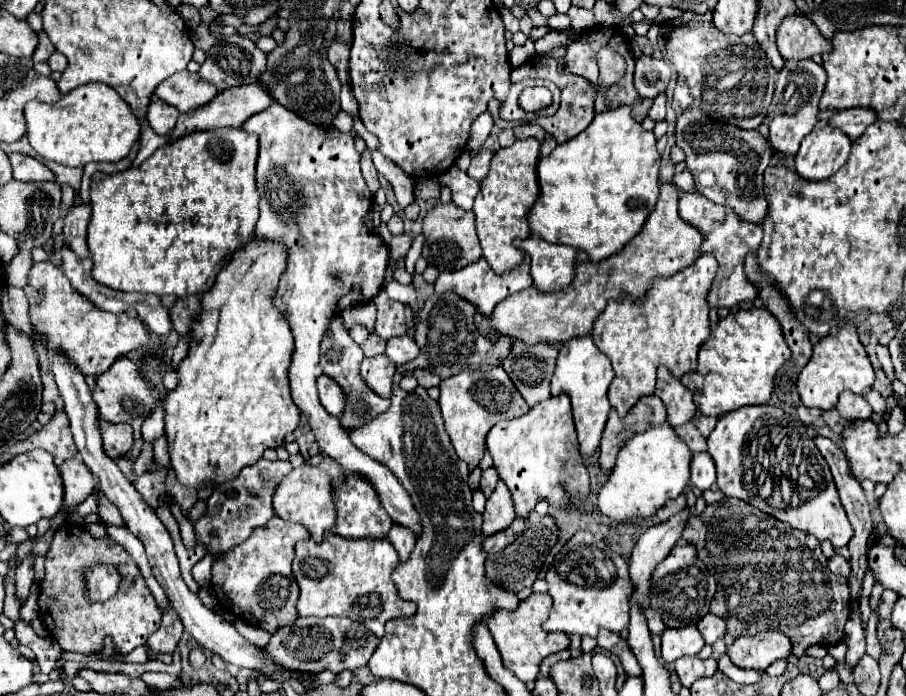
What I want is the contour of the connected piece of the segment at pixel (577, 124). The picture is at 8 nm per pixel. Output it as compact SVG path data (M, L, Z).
M535 55L523 67L527 69L527 77L551 79L561 89L561 107L559 107L559 111L555 115L551 115L551 117L543 117L545 119L543 129L547 133L551 133L557 143L565 143L565 141L573 139L575 135L579 135L583 129L589 127L589 123L595 117L595 109L593 107L595 107L595 97L597 97L597 89L595 89L593 83L587 83L587 79L565 71L563 69L563 59L549 59L549 57Z

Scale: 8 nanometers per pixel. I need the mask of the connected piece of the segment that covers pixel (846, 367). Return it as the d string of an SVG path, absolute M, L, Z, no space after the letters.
M847 323L837 335L821 337L819 343L813 347L813 357L797 379L797 391L799 391L803 405L827 411L827 409L835 407L837 397L843 389L849 389L855 393L865 393L871 389L873 381L875 381L875 371L871 367L867 351L863 349L863 345L857 337L855 325Z

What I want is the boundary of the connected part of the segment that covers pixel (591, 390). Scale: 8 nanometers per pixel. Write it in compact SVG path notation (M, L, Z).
M573 337L569 341L563 343L559 357L557 357L557 367L551 378L551 394L558 396L558 390L561 393L567 393L573 405L573 419L575 419L575 427L577 427L577 437L579 437L579 445L585 457L589 457L591 453L595 453L595 449L599 447L601 441L601 433L605 429L611 405L607 399L607 389L613 381L613 369L611 369L611 361L607 359L607 355L603 355L591 337Z

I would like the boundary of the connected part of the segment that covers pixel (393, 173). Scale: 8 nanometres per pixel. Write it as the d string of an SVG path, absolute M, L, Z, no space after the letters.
M373 151L371 153L371 159L377 167L377 171L389 181L389 185L393 187L395 191L395 197L397 197L397 203L399 207L407 207L409 203L413 203L413 177L407 175L403 169L399 169L391 159L387 159L385 155L381 155L379 151Z

